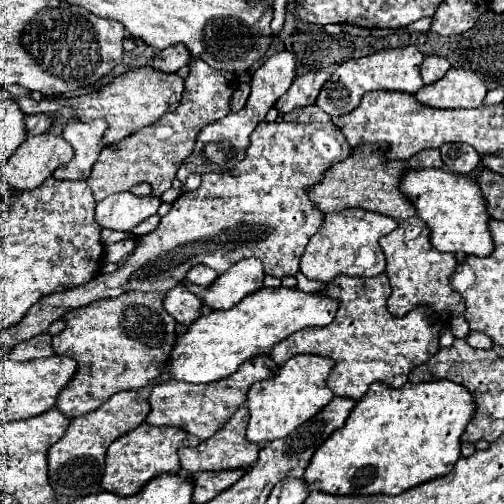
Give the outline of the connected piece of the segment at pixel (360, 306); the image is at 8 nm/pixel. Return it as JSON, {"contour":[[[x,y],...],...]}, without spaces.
{"contour":[[[386,274],[372,278],[336,276],[326,284],[326,290],[318,290],[316,294],[340,300],[334,322],[290,334],[284,342],[272,346],[272,354],[268,354],[268,358],[272,358],[276,366],[282,366],[294,354],[318,354],[332,358],[334,368],[328,376],[328,388],[336,396],[360,400],[368,386],[376,380],[386,382],[392,388],[402,386],[408,380],[410,370],[424,364],[440,348],[438,334],[442,330],[442,320],[430,308],[420,306],[402,318],[388,312],[386,300],[390,296],[390,284]]]}

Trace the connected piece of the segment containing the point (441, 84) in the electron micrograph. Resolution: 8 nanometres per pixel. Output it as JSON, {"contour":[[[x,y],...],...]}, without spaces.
{"contour":[[[450,68],[444,78],[422,86],[414,96],[430,108],[478,108],[486,92],[486,84],[474,72]]]}

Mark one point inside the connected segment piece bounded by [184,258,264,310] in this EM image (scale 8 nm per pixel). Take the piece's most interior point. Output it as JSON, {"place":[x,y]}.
{"place":[244,277]}

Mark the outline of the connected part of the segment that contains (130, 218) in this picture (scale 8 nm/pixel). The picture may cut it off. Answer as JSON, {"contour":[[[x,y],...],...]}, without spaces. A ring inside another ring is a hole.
{"contour":[[[118,192],[96,206],[96,222],[102,228],[130,232],[138,222],[158,212],[162,200],[156,196],[134,196],[132,192]]]}

